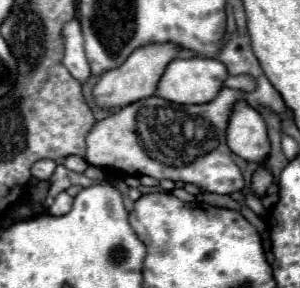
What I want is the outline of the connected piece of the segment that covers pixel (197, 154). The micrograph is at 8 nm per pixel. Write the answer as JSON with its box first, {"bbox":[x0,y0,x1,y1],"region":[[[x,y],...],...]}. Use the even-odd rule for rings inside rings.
{"bbox":[86,87,244,195],"region":[[[224,87],[222,93],[204,105],[178,105],[158,95],[122,107],[112,117],[96,123],[86,137],[86,161],[96,167],[112,167],[126,175],[150,175],[194,183],[202,191],[230,195],[244,187],[244,177],[226,147],[226,119],[230,107],[242,93]]]}

